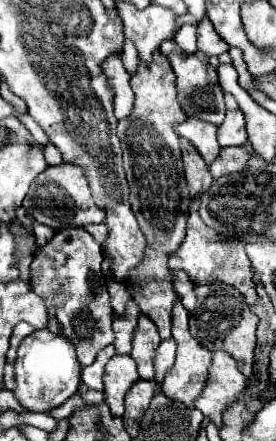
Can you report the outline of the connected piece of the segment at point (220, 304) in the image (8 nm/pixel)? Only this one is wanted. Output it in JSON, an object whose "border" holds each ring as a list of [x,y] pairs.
{"border":[[[214,282],[214,284],[196,286],[196,294],[198,294],[198,306],[190,314],[190,334],[210,352],[216,352],[216,350],[228,352],[242,368],[242,374],[250,378],[252,366],[254,366],[258,316],[252,314],[250,304],[246,304],[244,296],[228,284]]]}

